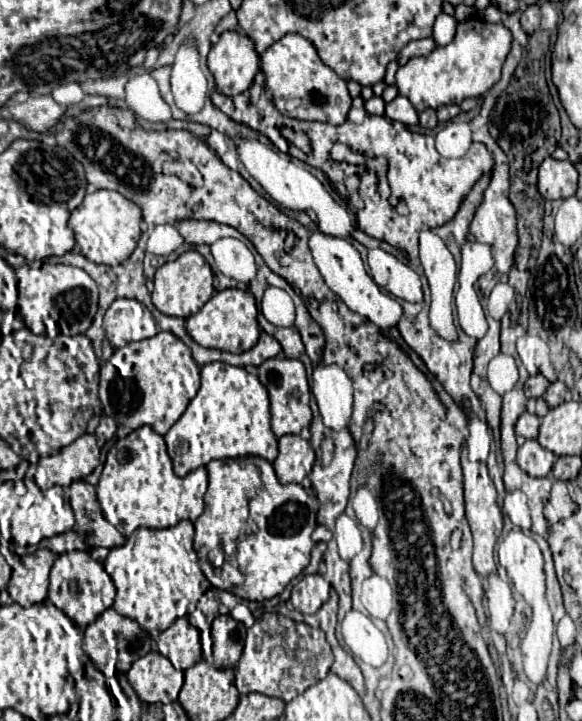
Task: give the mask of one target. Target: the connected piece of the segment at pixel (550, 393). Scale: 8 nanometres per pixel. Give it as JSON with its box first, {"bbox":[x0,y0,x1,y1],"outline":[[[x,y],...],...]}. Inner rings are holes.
{"bbox":[544,382,566,408],"outline":[[[554,382],[554,384],[548,386],[548,390],[544,394],[544,400],[548,402],[550,408],[554,408],[554,406],[564,402],[564,396],[566,396],[566,384],[564,382]]]}

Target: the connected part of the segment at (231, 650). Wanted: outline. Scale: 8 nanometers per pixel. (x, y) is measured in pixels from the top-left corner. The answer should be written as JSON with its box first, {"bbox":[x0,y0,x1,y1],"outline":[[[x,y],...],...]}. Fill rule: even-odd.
{"bbox":[212,614,246,668],"outline":[[[220,614],[212,622],[212,642],[214,642],[214,666],[234,668],[240,660],[244,648],[246,626],[236,622],[228,614]]]}

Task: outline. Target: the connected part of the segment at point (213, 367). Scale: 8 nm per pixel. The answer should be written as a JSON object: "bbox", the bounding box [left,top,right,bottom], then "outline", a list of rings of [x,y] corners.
{"bbox":[164,362,278,476],"outline":[[[224,362],[206,364],[200,372],[200,388],[196,396],[190,400],[180,420],[168,430],[164,440],[176,476],[186,476],[216,458],[260,456],[274,462],[278,456],[278,440],[270,430],[268,390],[258,376],[248,374],[244,368]]]}

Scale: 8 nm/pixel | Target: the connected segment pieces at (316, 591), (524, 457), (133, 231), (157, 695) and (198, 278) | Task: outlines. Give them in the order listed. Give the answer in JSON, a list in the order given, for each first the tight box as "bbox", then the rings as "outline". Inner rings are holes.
[{"bbox":[292,576,330,614],"outline":[[[304,576],[298,584],[292,588],[292,604],[302,614],[314,614],[324,602],[328,602],[330,584],[320,576]]]},{"bbox":[518,440,556,478],"outline":[[[526,440],[518,448],[518,466],[528,474],[536,478],[544,478],[552,472],[556,458],[546,448],[540,448],[536,440]]]},{"bbox":[68,190,140,266],"outline":[[[96,190],[94,194],[84,196],[82,204],[70,214],[68,226],[74,230],[76,244],[88,260],[106,266],[118,266],[134,252],[140,240],[140,222],[140,208],[132,204],[128,198],[124,198],[120,192]]]},{"bbox":[128,652,184,704],"outline":[[[148,652],[146,656],[142,656],[132,664],[132,668],[128,670],[128,682],[142,702],[168,704],[178,698],[178,692],[184,683],[184,672],[172,668],[172,662],[166,656],[160,656],[160,652]]]},{"bbox":[152,252,214,318],"outline":[[[184,252],[174,262],[162,264],[154,274],[154,290],[152,290],[152,302],[154,306],[166,314],[166,316],[180,316],[188,318],[196,314],[214,294],[214,276],[208,266],[208,262],[196,252]]]}]

